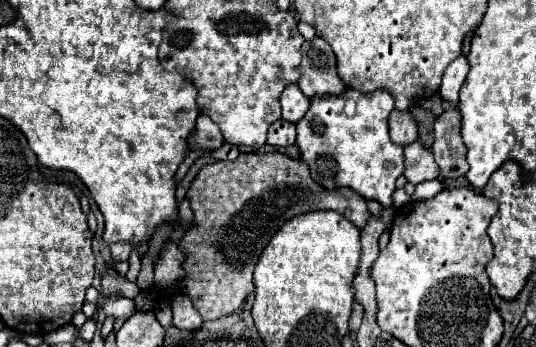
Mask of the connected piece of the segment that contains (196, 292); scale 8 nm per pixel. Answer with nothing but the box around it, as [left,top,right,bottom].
[150,152,370,322]

